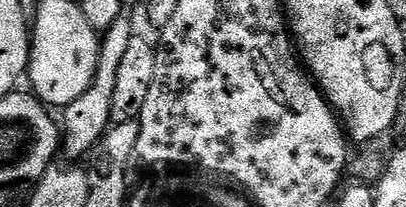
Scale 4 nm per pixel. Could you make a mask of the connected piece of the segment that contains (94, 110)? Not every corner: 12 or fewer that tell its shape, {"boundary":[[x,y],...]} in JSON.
{"boundary":[[128,17],[101,38],[91,88],[64,107],[60,149],[81,160],[111,123],[115,75],[135,36]]}

